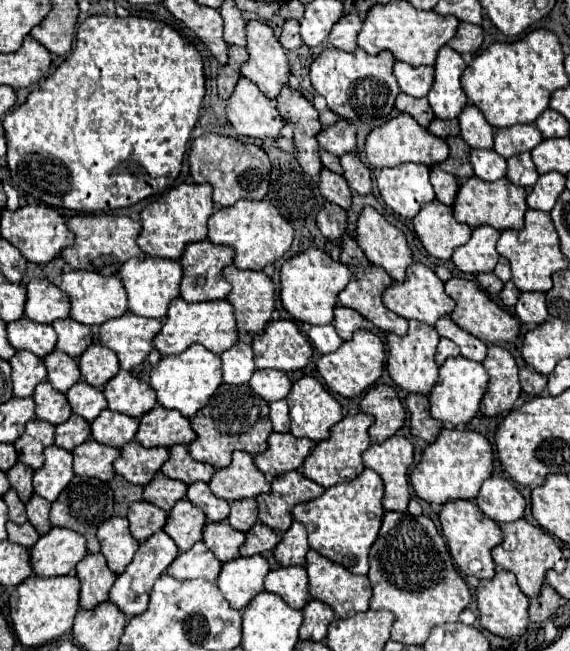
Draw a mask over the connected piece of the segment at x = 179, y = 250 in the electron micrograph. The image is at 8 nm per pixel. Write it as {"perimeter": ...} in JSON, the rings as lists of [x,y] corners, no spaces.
{"perimeter":[[[178,184],[169,188],[142,210],[142,232],[138,236],[138,246],[148,256],[178,260],[184,254],[186,244],[206,238],[208,218],[214,214],[212,192],[210,184]]]}

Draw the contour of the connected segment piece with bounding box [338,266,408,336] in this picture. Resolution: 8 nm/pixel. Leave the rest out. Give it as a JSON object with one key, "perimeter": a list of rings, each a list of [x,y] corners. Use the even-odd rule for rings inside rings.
{"perimeter":[[[370,266],[364,270],[354,268],[354,274],[356,280],[350,282],[338,296],[340,304],[360,312],[364,318],[374,322],[376,328],[404,336],[408,332],[408,320],[400,320],[400,316],[396,316],[394,312],[388,312],[382,302],[384,288],[394,284],[394,280],[378,266]]]}

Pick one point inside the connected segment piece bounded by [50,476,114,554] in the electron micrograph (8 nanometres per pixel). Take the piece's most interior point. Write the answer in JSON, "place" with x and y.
{"place":[86,502]}

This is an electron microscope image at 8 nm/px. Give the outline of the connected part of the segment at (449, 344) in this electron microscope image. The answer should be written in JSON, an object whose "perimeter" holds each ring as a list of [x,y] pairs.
{"perimeter":[[[442,338],[438,344],[438,352],[436,352],[436,364],[442,366],[446,362],[446,358],[450,356],[460,356],[460,348],[456,348],[456,344],[448,338]]]}

